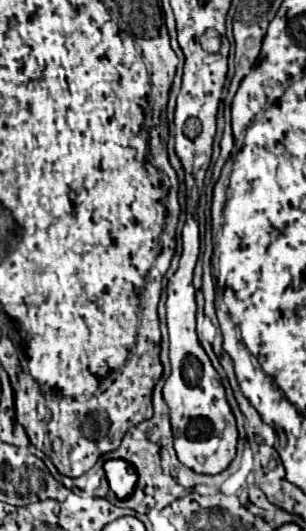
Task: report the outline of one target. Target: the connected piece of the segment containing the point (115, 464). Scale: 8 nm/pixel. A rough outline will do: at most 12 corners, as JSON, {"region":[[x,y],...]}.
{"region":[[124,460],[104,464],[112,492],[122,500],[136,486],[136,470]]}

